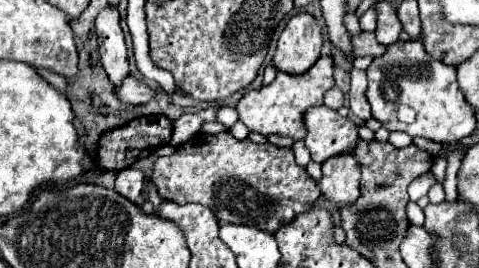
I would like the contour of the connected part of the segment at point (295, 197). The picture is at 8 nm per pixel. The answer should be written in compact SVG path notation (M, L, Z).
M228 131L220 135L204 135L198 133L184 145L176 147L170 157L160 157L154 165L152 181L158 187L158 193L174 203L200 203L210 207L218 221L222 223L236 223L236 225L254 225L268 233L276 233L280 227L292 223L296 215L310 211L318 197L320 189L318 183L294 161L292 147L276 147L272 143L252 143L250 139L236 141Z

